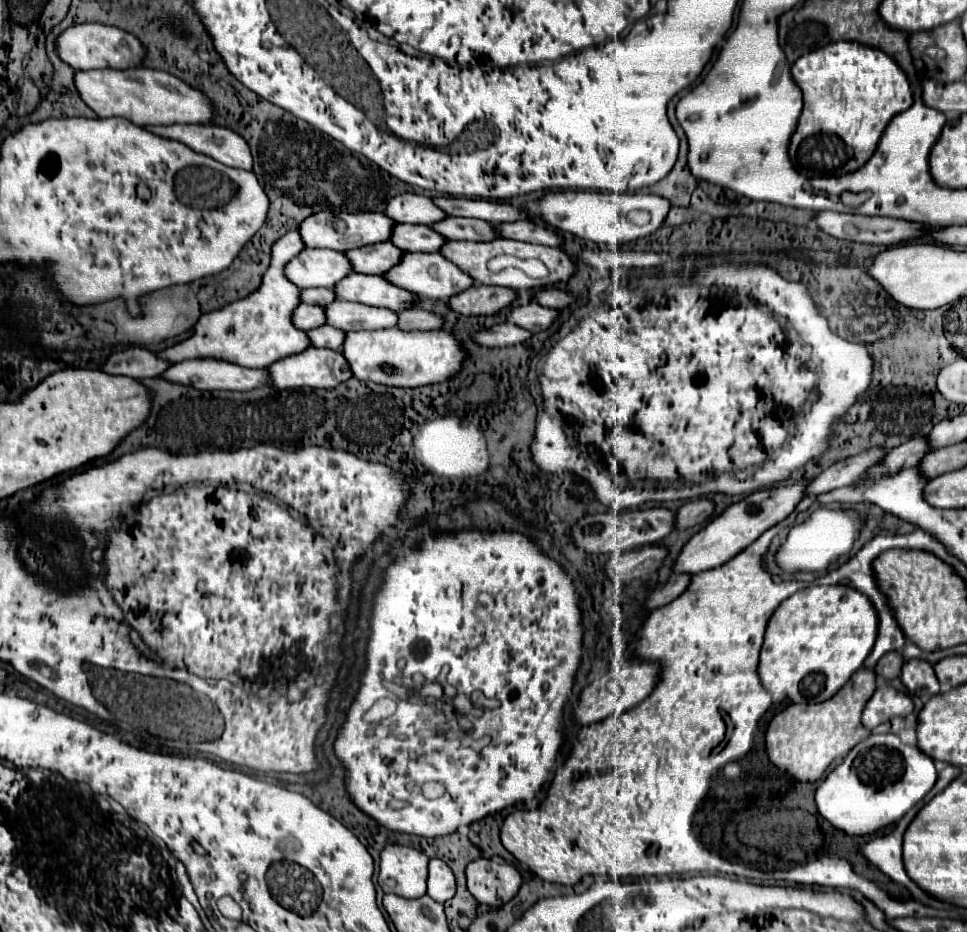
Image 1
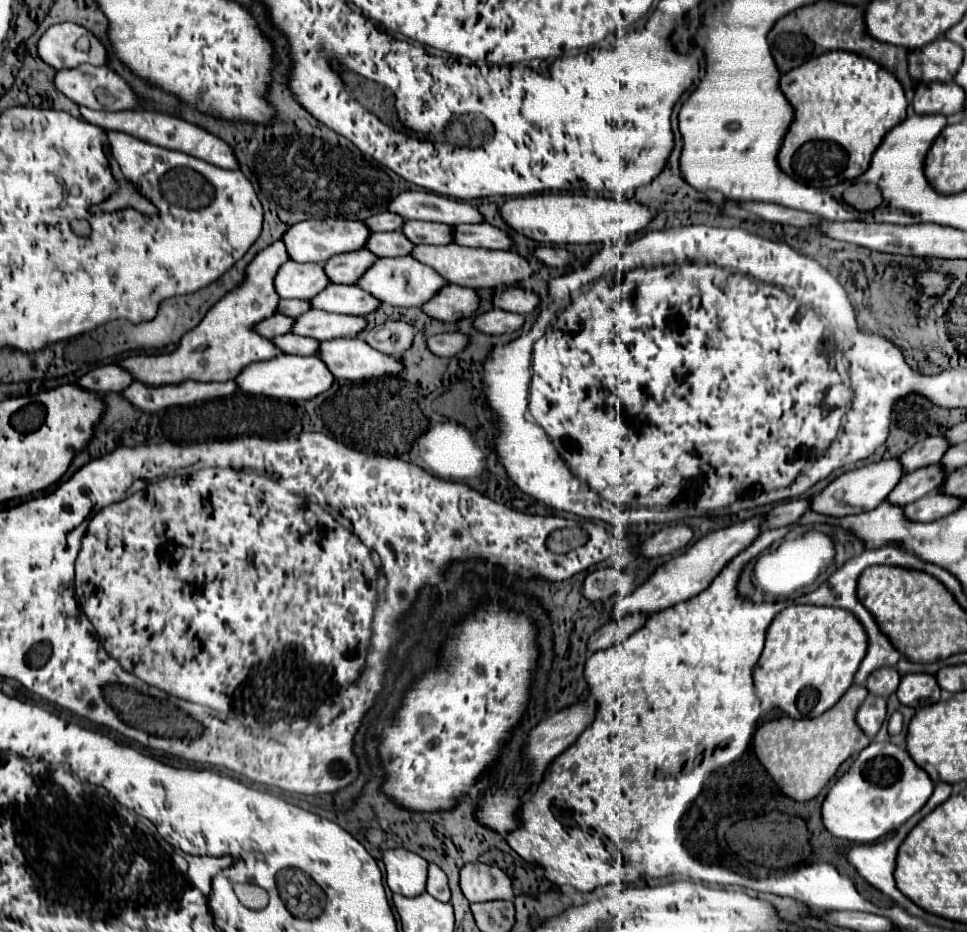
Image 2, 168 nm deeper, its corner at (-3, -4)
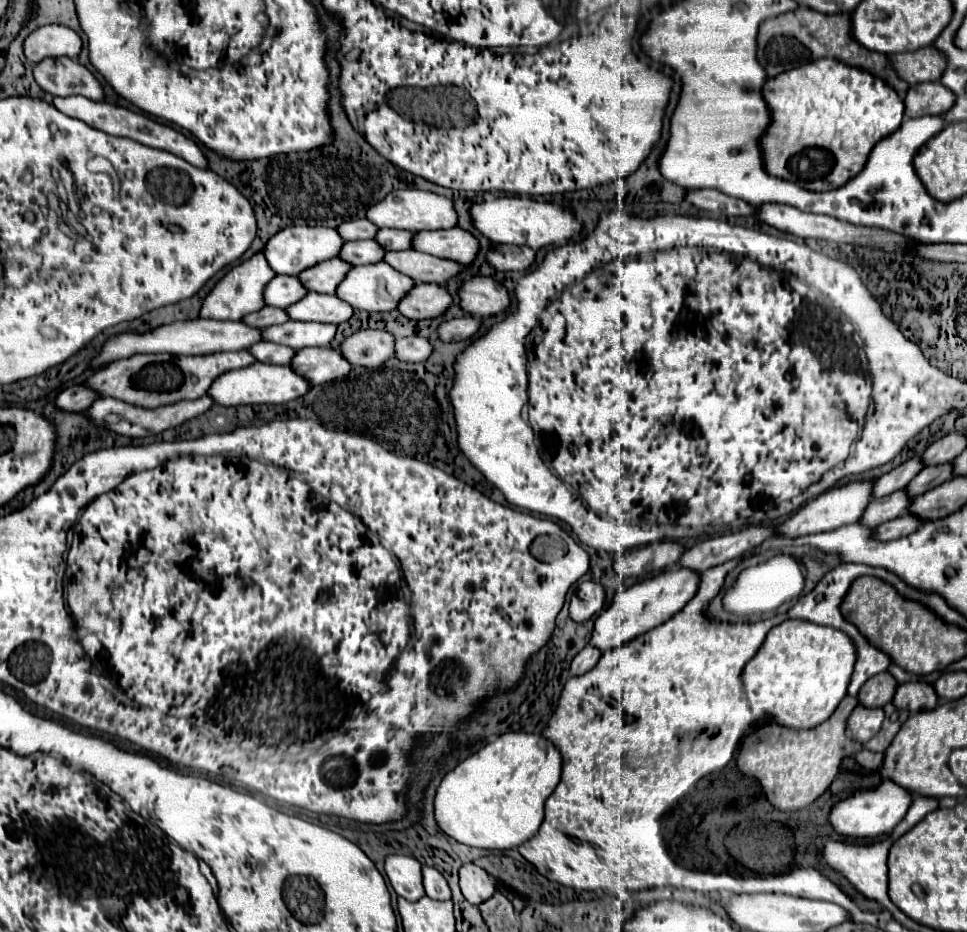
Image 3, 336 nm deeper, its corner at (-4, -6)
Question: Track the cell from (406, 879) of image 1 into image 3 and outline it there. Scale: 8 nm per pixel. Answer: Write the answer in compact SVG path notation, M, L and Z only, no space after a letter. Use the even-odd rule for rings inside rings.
M388 855L386 863L384 863L384 871L390 879L392 889L400 897L404 897L408 901L416 901L416 899L424 897L422 867L420 867L420 861L416 861L414 857Z

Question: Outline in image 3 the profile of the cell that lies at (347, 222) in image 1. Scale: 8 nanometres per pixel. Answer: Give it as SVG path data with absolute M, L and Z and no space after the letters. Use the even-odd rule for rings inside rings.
M284 227L272 235L264 247L264 257L276 275L300 275L304 269L314 267L340 253L342 237L330 227Z

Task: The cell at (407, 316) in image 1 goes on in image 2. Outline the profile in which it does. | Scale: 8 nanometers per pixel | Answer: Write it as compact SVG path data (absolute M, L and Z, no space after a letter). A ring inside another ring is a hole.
M387 321L365 333L365 341L371 343L371 347L389 355L403 355L411 347L413 337L415 327L407 321Z

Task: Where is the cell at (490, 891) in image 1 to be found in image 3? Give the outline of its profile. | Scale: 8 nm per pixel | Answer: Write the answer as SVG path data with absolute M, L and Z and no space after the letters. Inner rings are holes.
M466 863L460 867L460 889L466 901L480 905L496 893L496 883L484 869L474 863Z

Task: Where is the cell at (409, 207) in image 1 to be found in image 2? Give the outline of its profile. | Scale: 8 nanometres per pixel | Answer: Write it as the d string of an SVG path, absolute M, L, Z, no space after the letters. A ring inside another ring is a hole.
M391 211L385 213L377 213L369 219L365 219L365 223L377 233L377 231L399 231L405 225L405 219L401 215L395 215Z

